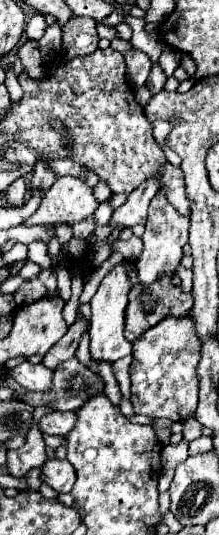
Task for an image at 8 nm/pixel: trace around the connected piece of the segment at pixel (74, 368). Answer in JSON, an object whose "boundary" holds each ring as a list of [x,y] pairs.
{"boundary":[[[71,357],[63,365],[55,367],[51,391],[25,391],[21,401],[31,407],[51,403],[51,409],[55,411],[75,411],[101,389],[101,379],[93,371],[89,371],[77,357]]]}

